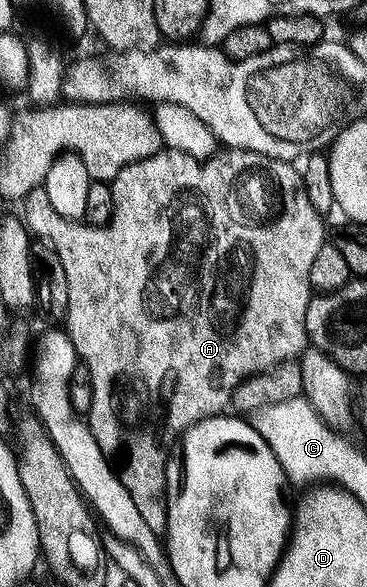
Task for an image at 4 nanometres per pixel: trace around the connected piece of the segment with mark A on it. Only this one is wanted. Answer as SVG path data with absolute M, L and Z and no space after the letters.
M171 147L161 148L159 153L150 155L146 159L138 159L134 163L130 163L126 167L122 167L122 171L118 171L116 178L112 180L112 218L107 225L89 225L81 223L80 221L68 221L62 215L58 215L58 211L54 211L54 207L50 207L50 199L46 199L46 191L39 187L32 189L22 199L24 205L24 213L22 212L22 220L28 227L29 234L37 241L44 241L54 251L57 252L58 257L62 261L63 270L66 271L67 290L69 291L69 306L62 318L62 324L68 328L68 337L72 340L72 349L80 356L82 364L88 368L88 381L92 384L92 402L88 405L88 415L86 413L86 422L90 431L93 432L94 439L98 441L98 446L101 447L105 456L111 462L115 469L117 478L122 481L123 487L129 491L130 496L143 518L143 522L147 524L149 529L156 534L163 534L168 528L168 475L167 467L170 460L168 454L168 445L177 444L178 438L190 428L191 425L196 425L200 421L204 421L207 417L219 417L225 412L224 409L233 400L237 387L247 379L253 377L256 373L265 373L268 369L273 369L275 365L281 365L283 361L290 361L299 358L300 354L304 352L306 346L309 344L310 338L306 331L306 307L308 300L314 295L312 284L310 283L310 267L314 264L314 258L318 255L318 247L322 247L326 243L326 229L324 233L325 218L314 207L314 203L310 203L310 199L306 195L306 187L304 186L304 178L299 168L295 169L295 164L292 161L279 161L273 157L267 157L261 153L255 153L249 149L230 149L225 148L223 151L217 151L211 157L206 157L201 160L199 157L183 153Z

